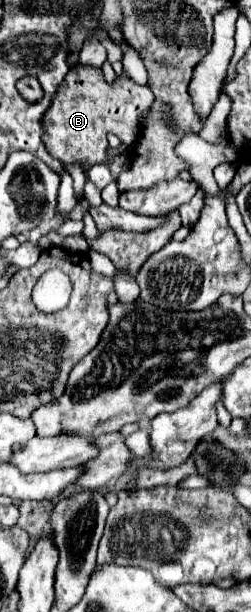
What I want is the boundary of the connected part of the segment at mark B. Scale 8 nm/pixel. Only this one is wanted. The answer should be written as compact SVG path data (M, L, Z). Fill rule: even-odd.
M71 67L67 77L57 89L57 95L43 117L45 127L57 127L53 155L59 157L67 165L79 163L83 171L89 171L93 165L107 165L113 179L117 181L119 175L131 169L129 157L123 155L109 155L107 135L115 133L123 143L133 143L139 135L137 117L143 109L147 109L155 101L155 95L149 87L133 83L129 77L119 77L113 85L103 79L101 69L93 67Z

